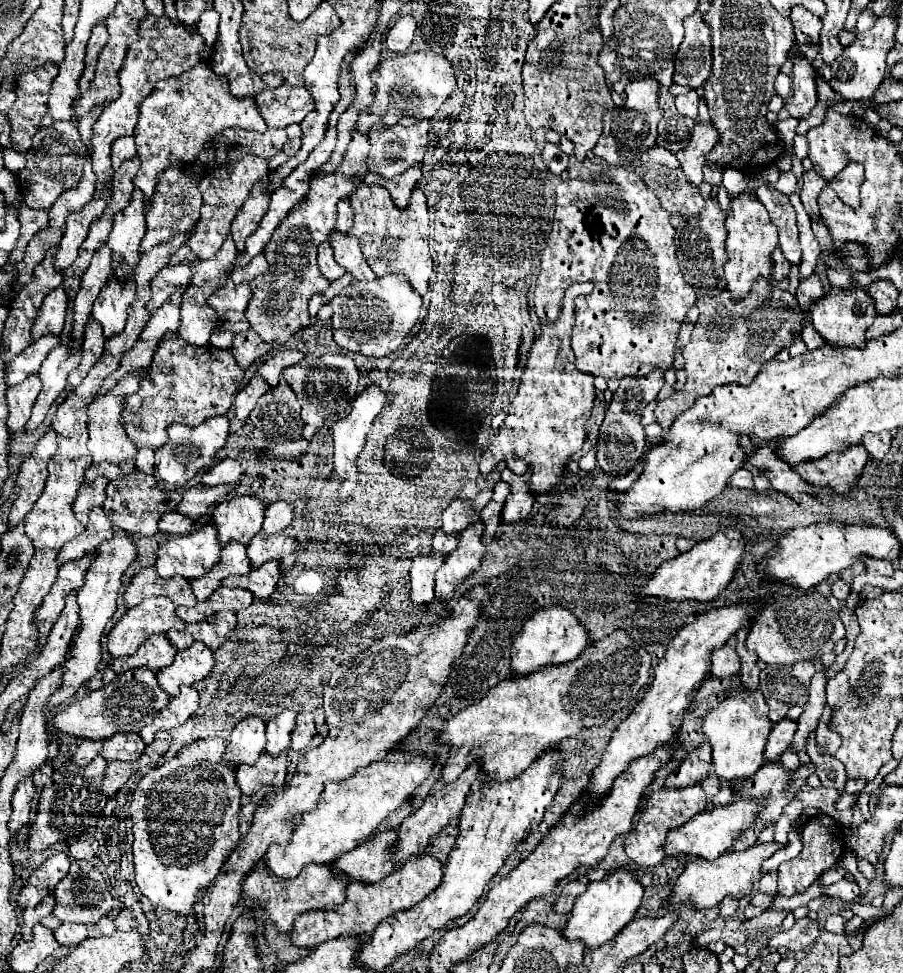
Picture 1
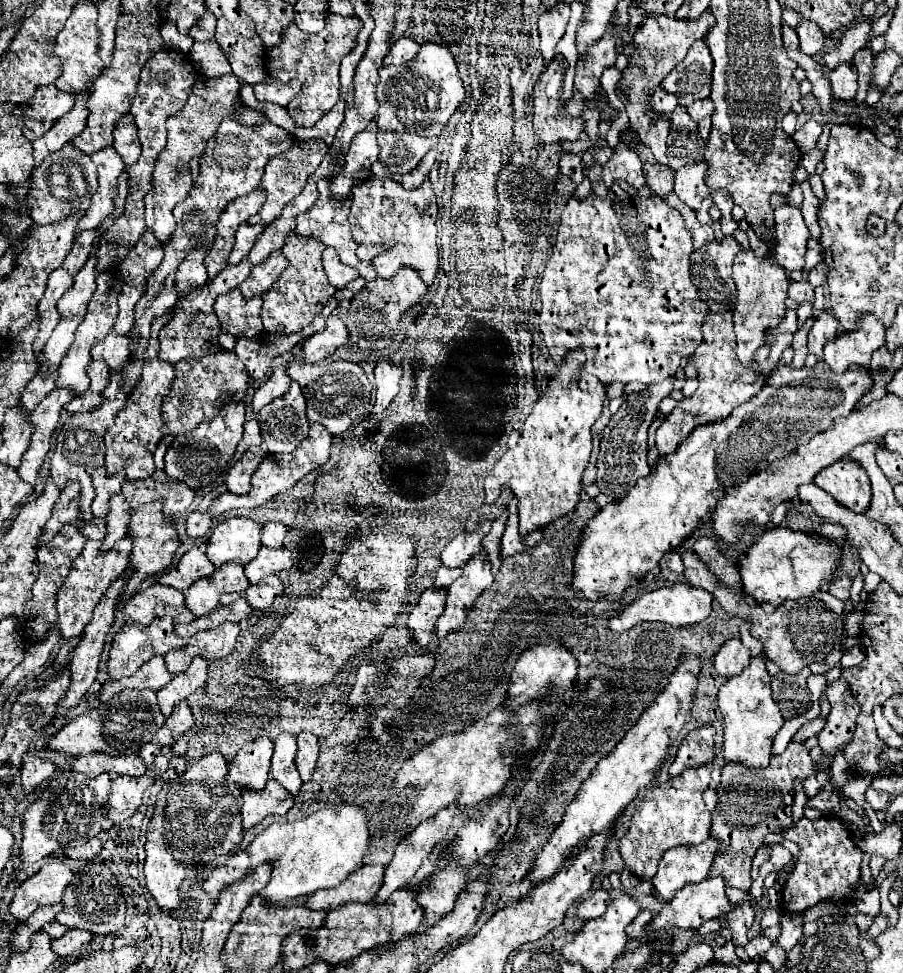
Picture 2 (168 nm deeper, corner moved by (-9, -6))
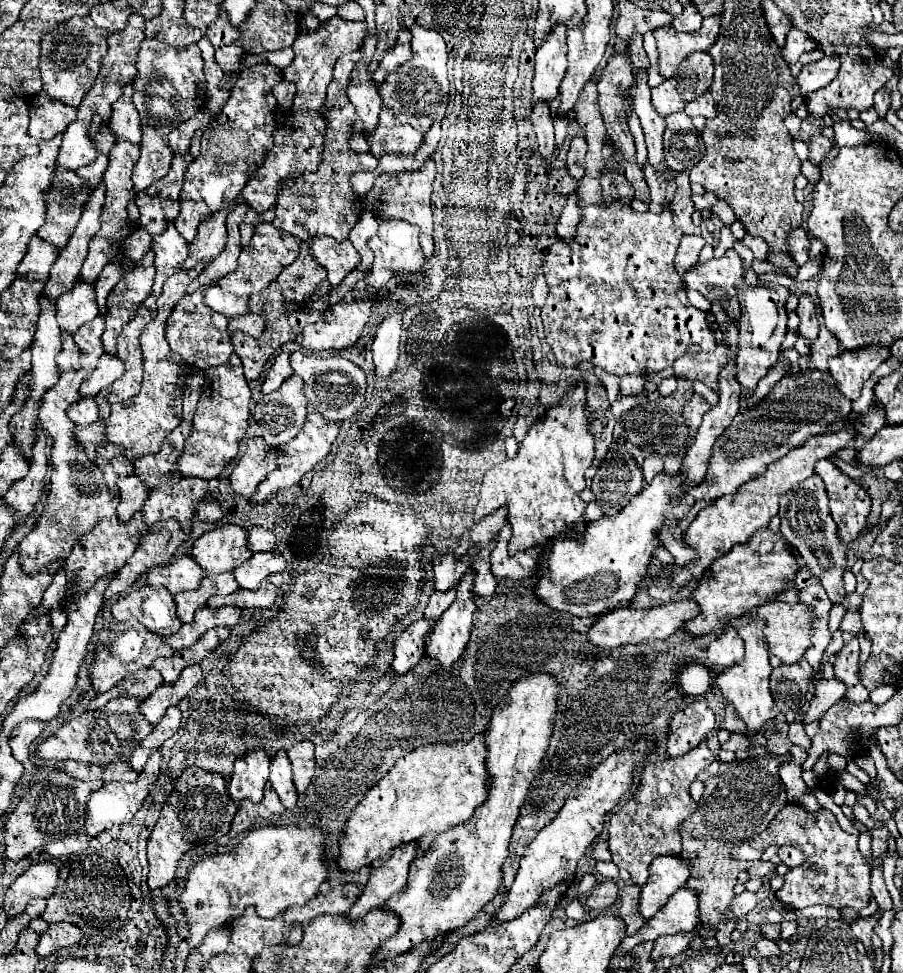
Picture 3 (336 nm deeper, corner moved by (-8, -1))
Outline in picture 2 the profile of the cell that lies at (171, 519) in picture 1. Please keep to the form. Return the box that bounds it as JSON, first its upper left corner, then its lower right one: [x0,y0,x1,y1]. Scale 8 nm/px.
[187,512,213,538]

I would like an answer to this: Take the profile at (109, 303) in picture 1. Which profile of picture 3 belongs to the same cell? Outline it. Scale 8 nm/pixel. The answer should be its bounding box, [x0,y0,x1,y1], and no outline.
[80,353,124,395]

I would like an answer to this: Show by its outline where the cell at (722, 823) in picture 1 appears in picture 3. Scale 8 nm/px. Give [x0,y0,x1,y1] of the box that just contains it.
[640,855,692,919]

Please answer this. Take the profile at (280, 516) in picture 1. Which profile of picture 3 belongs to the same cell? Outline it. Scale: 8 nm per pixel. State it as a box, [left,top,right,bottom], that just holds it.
[248,527,276,553]

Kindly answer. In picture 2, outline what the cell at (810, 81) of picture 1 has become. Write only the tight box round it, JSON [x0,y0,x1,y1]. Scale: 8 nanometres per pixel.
[791,120,823,152]

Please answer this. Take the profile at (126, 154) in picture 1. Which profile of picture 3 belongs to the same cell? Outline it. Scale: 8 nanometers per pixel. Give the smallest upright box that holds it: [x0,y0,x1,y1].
[108,85,142,145]

